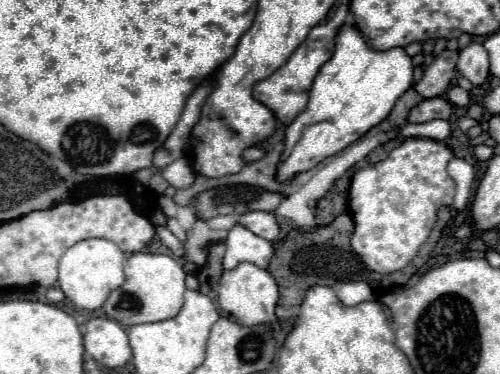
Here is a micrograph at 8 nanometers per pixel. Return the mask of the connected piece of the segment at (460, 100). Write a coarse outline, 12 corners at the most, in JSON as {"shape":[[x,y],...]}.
{"shape":[[458,85],[450,87],[448,99],[456,107],[468,107],[470,95]]}

